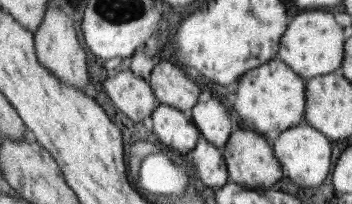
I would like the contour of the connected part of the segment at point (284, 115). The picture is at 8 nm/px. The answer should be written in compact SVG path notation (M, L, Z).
M282 60L264 63L264 67L248 70L248 75L240 79L234 109L242 119L252 121L256 131L286 131L305 119L306 83L302 81L306 80Z

